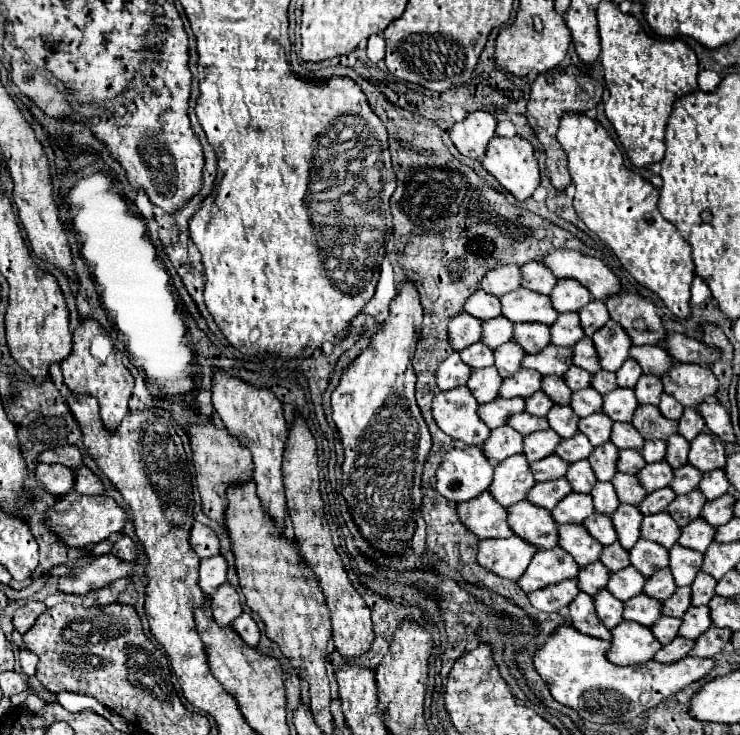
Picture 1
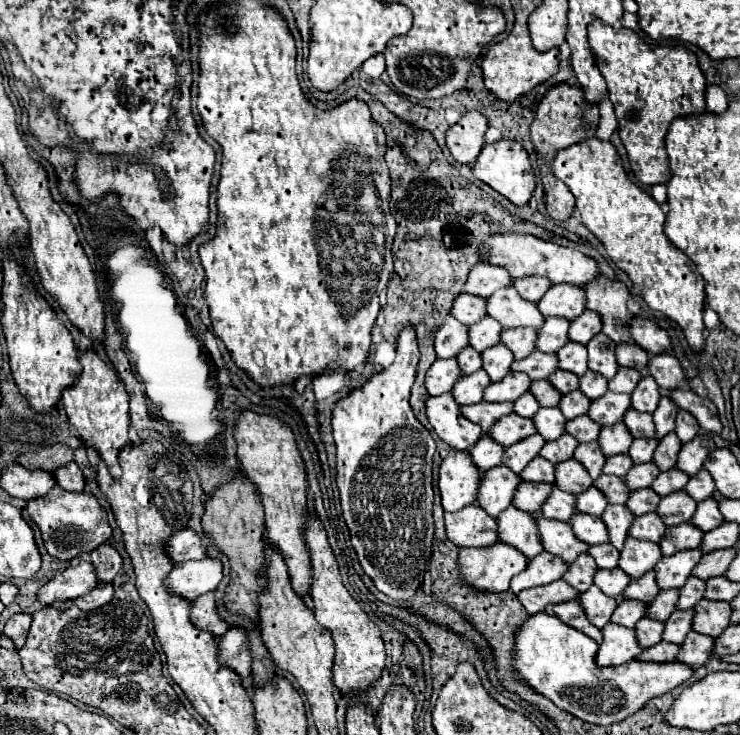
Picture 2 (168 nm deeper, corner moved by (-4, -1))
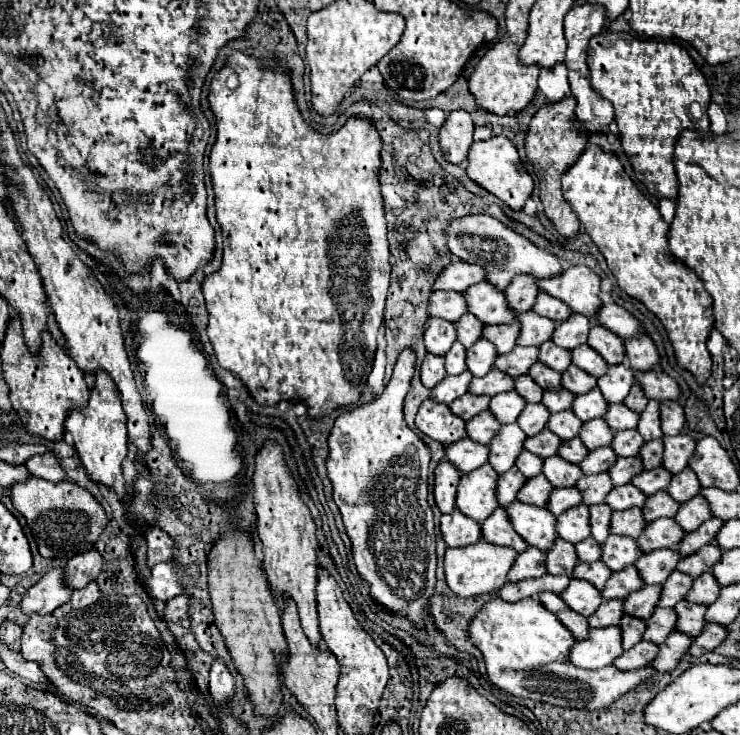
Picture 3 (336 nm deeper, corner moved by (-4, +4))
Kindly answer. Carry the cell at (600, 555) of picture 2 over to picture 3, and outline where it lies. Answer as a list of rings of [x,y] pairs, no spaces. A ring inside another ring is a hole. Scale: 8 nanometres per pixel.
[[[586,538],[578,544],[574,544],[574,550],[578,552],[578,558],[582,562],[596,562],[600,560],[600,544],[594,538]]]

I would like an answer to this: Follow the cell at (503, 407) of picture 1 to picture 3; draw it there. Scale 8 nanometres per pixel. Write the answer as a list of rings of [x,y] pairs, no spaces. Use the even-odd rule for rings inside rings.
[[[466,394],[466,396],[460,396],[458,400],[454,400],[454,402],[450,404],[450,412],[454,412],[456,416],[460,416],[462,420],[470,420],[470,418],[474,418],[478,412],[488,410],[488,402],[490,402],[490,396]]]

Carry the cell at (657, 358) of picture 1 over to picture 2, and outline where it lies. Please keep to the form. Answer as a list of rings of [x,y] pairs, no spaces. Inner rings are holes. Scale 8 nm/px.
[[[618,343],[616,359],[618,359],[618,365],[622,367],[634,367],[638,371],[646,371],[650,355],[646,355],[644,349],[634,343]]]

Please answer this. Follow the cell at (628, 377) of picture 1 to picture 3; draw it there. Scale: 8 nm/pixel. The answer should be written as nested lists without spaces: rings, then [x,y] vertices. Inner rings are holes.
[[[624,364],[610,366],[608,372],[602,378],[598,378],[598,388],[608,402],[622,402],[630,392],[632,384],[634,384],[634,372]]]

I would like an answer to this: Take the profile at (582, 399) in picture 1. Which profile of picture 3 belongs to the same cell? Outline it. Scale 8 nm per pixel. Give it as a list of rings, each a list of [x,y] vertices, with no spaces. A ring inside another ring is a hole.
[[[560,388],[560,390],[544,390],[544,394],[542,394],[542,404],[552,414],[568,410],[572,406],[572,400],[574,400],[574,394],[564,390],[564,388]]]

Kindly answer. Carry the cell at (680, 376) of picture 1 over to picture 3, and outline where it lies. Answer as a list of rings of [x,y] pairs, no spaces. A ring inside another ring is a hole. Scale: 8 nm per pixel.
[[[638,334],[624,340],[624,350],[630,360],[630,368],[638,372],[646,372],[658,366],[660,356],[654,342],[646,334]]]

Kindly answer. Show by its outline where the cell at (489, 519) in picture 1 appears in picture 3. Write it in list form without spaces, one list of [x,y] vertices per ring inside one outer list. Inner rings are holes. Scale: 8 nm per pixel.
[[[458,510],[440,518],[440,532],[446,546],[468,546],[482,538],[480,524]]]

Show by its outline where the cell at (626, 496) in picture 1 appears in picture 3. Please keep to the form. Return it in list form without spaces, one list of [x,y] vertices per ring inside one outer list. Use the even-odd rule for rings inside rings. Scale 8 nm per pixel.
[[[606,472],[594,474],[594,476],[582,476],[576,484],[576,488],[582,492],[582,504],[592,506],[604,502],[606,494],[612,490],[610,476]]]

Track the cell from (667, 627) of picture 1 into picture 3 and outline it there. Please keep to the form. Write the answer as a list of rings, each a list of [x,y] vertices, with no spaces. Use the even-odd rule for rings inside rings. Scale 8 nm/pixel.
[[[622,616],[620,630],[622,630],[622,648],[630,650],[634,644],[638,644],[642,640],[646,624],[634,616]]]

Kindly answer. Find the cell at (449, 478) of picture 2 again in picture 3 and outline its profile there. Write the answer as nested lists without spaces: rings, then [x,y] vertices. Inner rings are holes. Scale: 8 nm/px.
[[[442,460],[434,470],[434,500],[442,514],[450,514],[456,508],[456,486],[460,482],[460,472],[448,462]]]

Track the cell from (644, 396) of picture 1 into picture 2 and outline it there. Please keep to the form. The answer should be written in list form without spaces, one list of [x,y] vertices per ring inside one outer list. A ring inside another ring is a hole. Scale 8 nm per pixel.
[[[644,375],[638,383],[638,387],[632,391],[632,409],[636,411],[648,411],[648,413],[654,413],[658,401],[660,401],[660,389],[658,389],[658,383]]]

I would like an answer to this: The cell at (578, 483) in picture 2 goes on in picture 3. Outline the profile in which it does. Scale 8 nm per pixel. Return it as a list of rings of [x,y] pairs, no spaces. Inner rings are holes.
[[[550,456],[550,460],[544,460],[542,474],[554,488],[568,488],[576,484],[576,480],[582,476],[582,470],[576,464],[562,460],[560,456]]]

